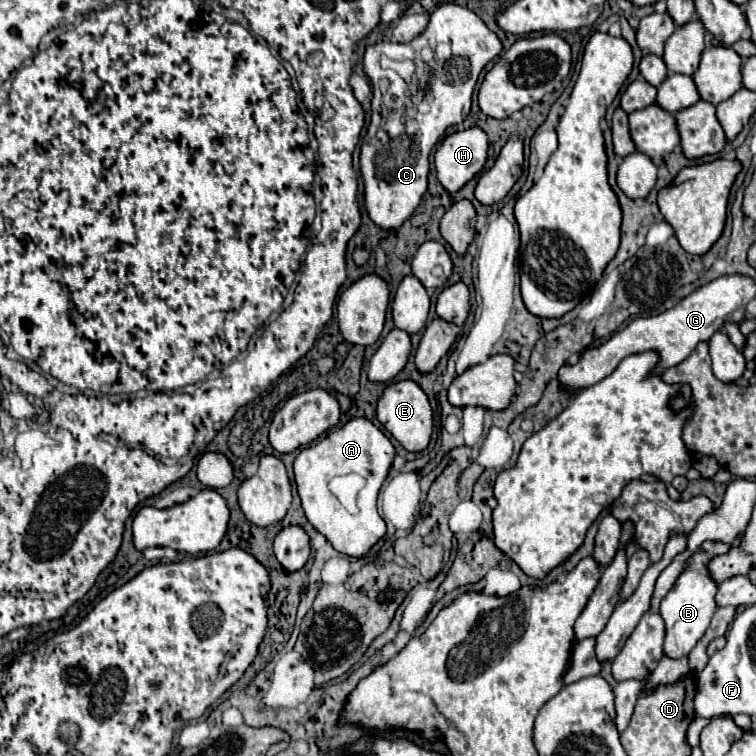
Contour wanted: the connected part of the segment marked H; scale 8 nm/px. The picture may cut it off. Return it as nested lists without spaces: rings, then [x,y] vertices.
[[[469,128],[447,136],[435,152],[435,170],[447,192],[461,190],[487,162],[489,140],[481,128]]]

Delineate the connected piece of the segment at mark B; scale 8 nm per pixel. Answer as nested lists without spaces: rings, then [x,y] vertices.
[[[707,540],[701,544],[699,552],[695,552],[687,564],[685,564],[685,570],[679,574],[675,586],[667,592],[667,596],[661,600],[661,616],[665,620],[665,626],[667,626],[667,636],[665,636],[665,656],[669,658],[681,658],[681,656],[687,656],[691,652],[691,648],[703,638],[709,622],[711,622],[711,616],[715,614],[717,610],[717,604],[715,604],[715,594],[717,594],[717,582],[713,580],[713,576],[709,574],[709,562],[715,558],[715,556],[723,556],[731,550],[731,544],[725,544],[725,542],[715,542],[715,540]]]

